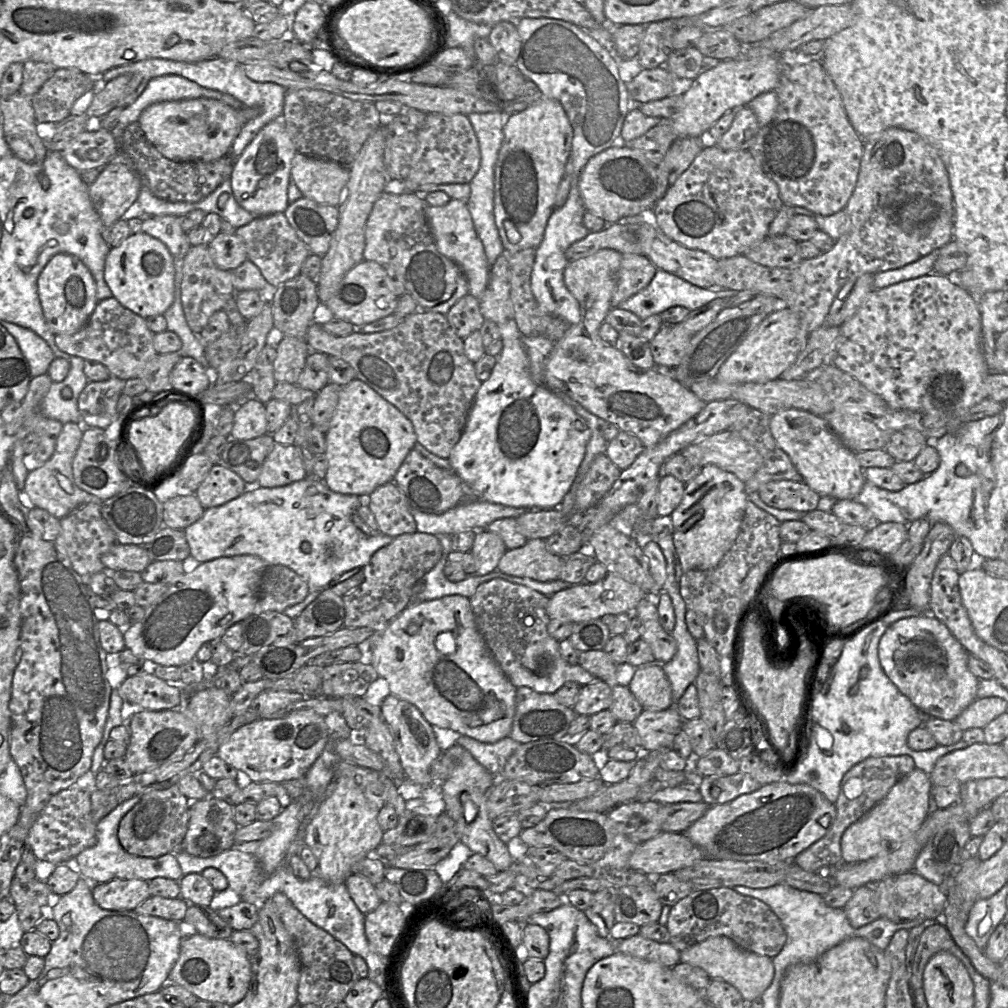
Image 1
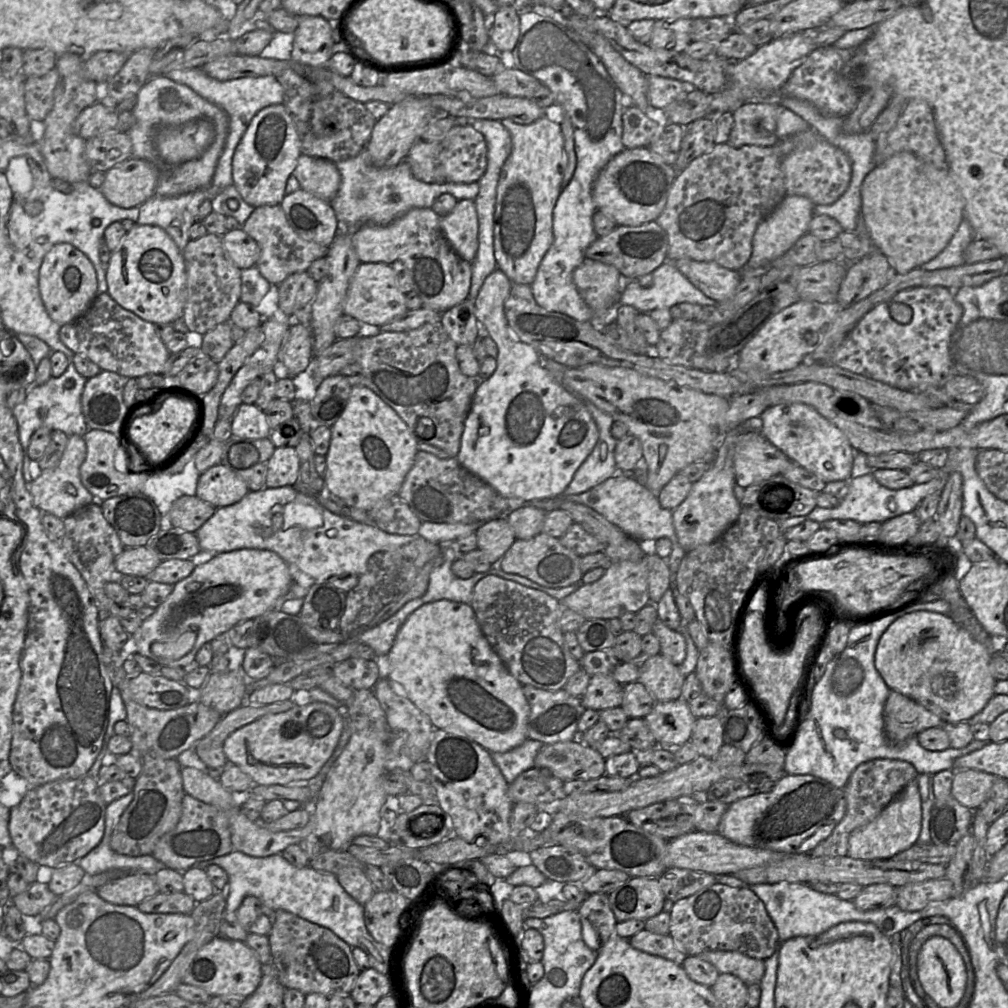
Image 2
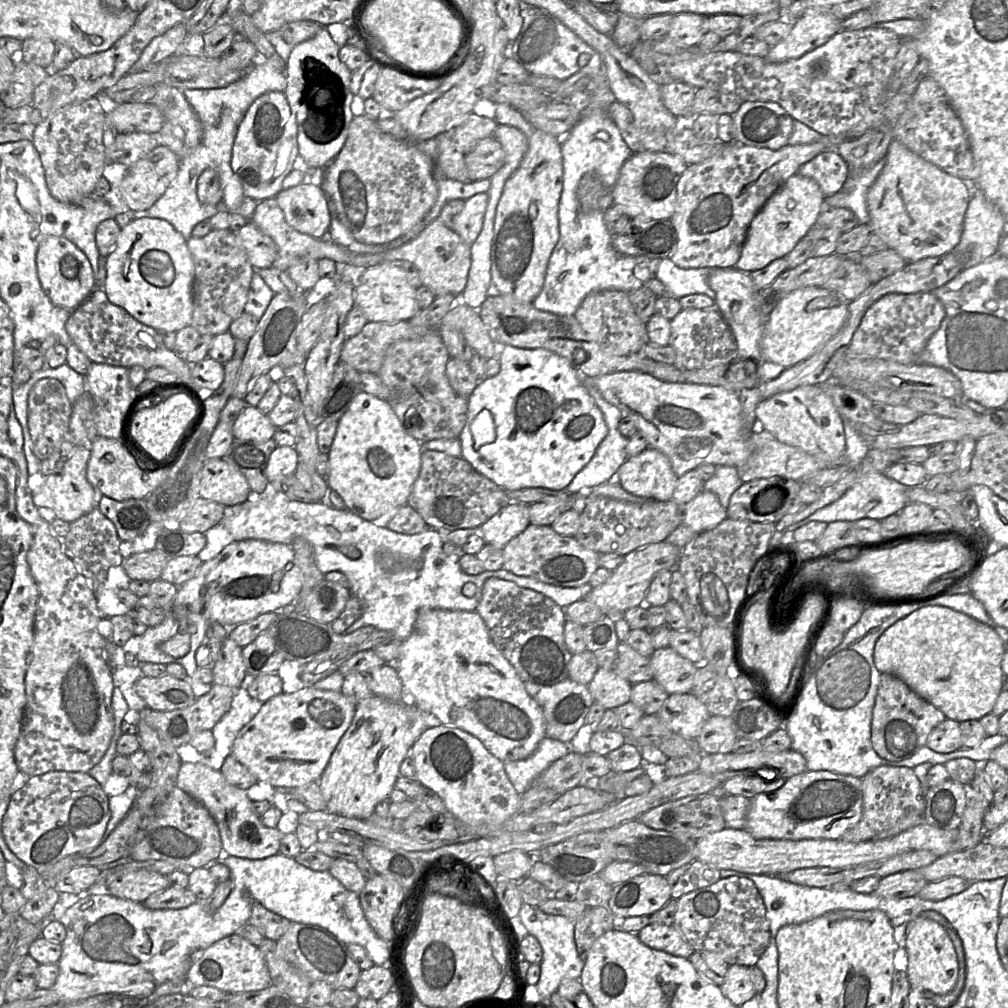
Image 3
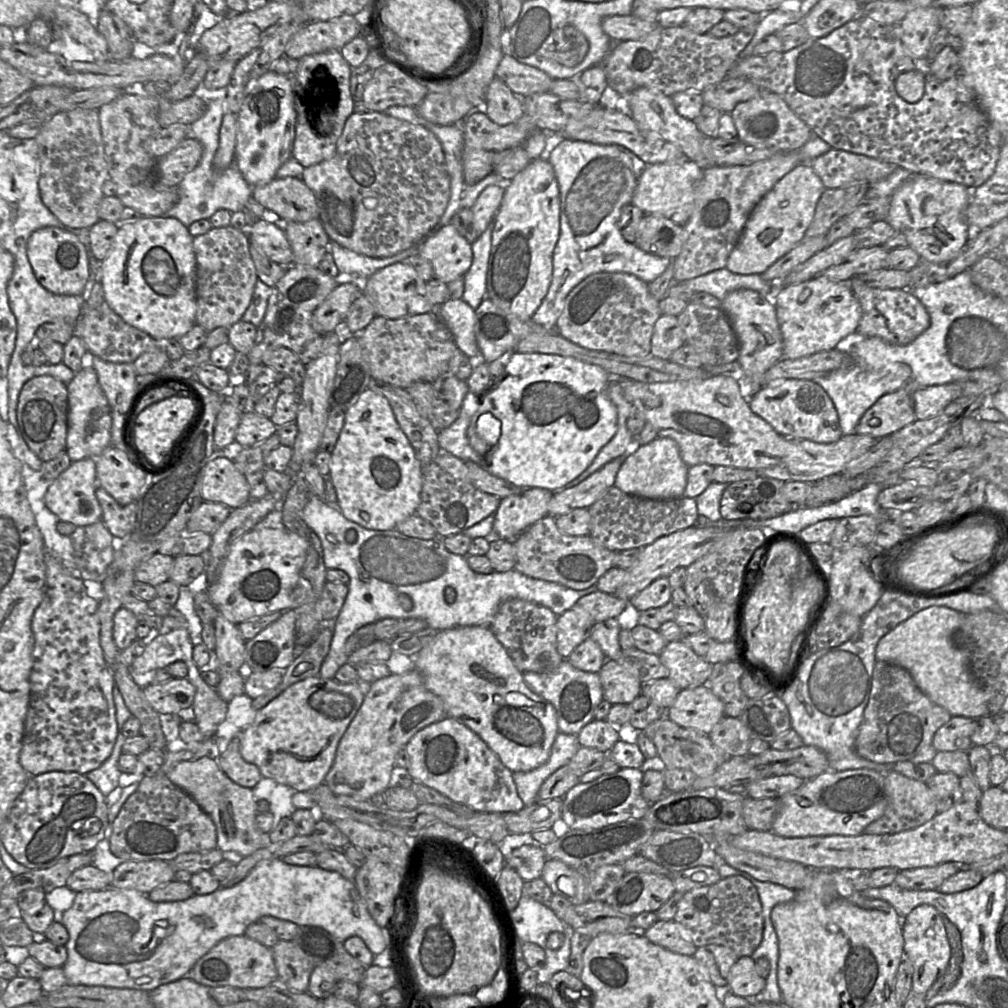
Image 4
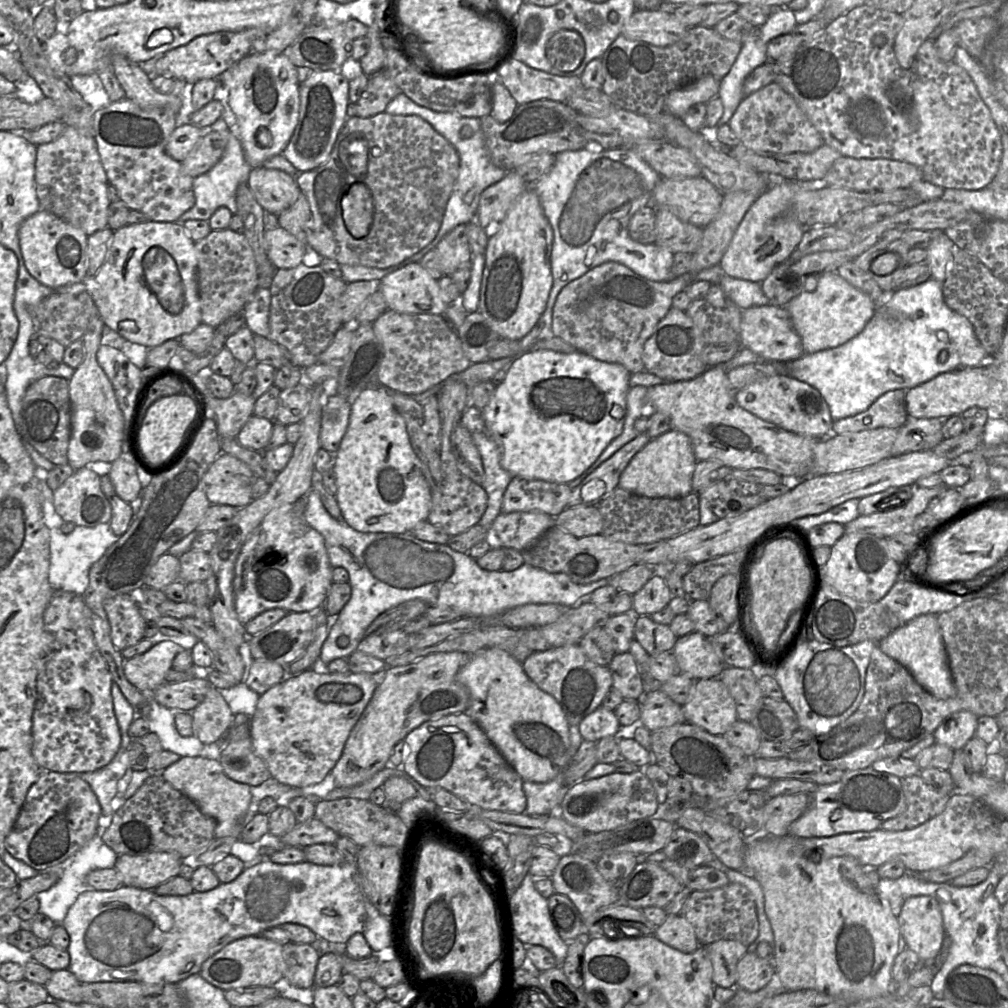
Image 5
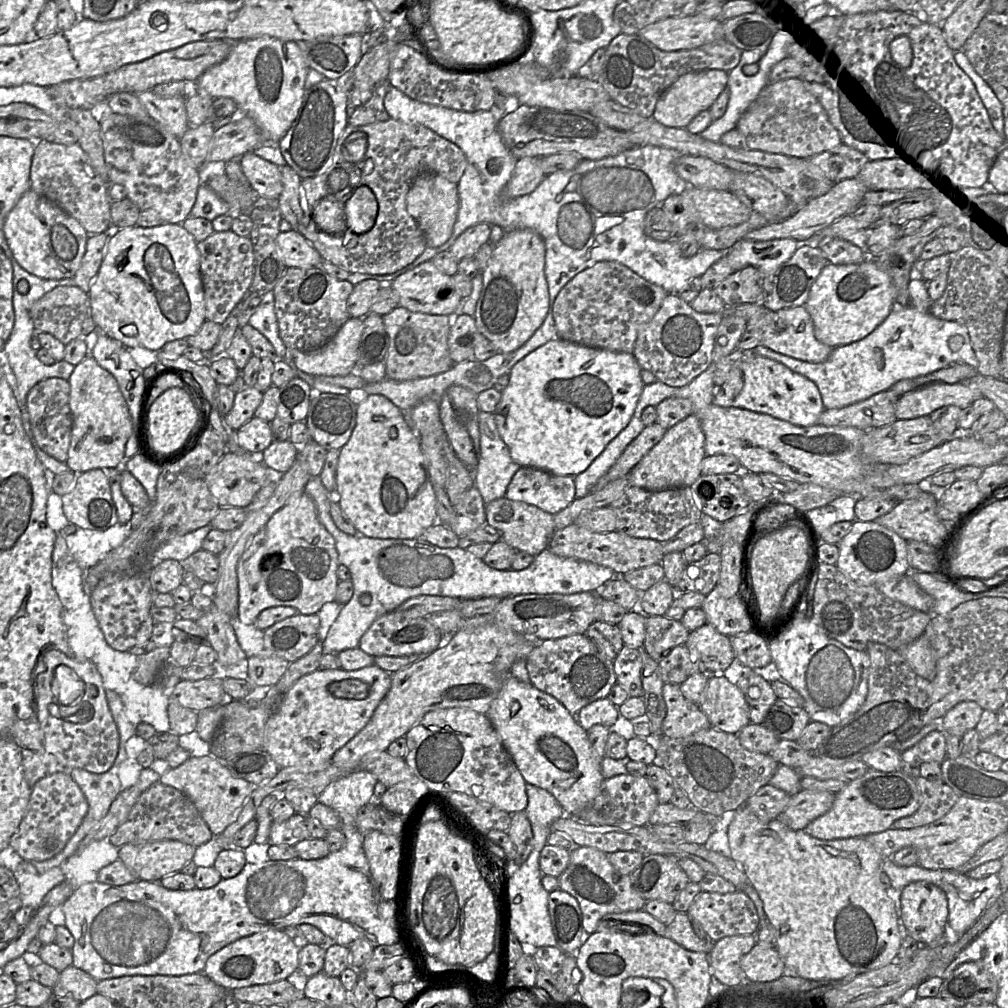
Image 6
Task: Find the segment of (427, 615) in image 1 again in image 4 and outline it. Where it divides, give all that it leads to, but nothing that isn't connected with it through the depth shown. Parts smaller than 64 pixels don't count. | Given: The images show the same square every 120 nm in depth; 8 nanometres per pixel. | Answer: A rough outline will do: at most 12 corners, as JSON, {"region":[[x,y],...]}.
{"region":[[489,626],[438,631],[414,670],[510,771],[548,760],[556,710]]}

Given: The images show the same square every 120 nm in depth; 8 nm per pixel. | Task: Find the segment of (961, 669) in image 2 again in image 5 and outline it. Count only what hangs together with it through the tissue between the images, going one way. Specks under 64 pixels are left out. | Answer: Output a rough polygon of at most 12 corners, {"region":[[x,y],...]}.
{"region":[[936,614],[878,645],[934,697],[956,688]]}

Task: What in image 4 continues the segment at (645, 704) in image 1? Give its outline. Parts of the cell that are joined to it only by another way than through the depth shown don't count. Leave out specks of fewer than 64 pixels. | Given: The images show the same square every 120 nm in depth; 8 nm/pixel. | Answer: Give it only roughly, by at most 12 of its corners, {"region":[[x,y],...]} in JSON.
{"region":[[683,639],[659,657],[681,690],[706,684],[714,665]]}

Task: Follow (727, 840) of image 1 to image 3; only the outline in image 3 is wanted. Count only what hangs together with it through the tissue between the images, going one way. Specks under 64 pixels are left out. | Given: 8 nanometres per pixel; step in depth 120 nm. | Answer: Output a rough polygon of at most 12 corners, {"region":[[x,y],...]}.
{"region":[[805,771],[750,798],[755,839],[840,839],[859,777]]}

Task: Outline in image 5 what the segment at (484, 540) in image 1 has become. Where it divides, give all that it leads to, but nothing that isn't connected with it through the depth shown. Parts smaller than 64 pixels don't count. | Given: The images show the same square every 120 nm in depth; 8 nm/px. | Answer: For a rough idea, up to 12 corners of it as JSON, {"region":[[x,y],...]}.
{"region":[[513,477],[501,512],[566,509],[567,484]]}

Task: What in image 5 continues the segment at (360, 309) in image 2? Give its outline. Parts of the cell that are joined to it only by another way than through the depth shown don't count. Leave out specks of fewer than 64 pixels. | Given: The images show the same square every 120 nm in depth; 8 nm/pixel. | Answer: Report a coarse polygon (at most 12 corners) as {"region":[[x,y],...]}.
{"region":[[410,263],[380,280],[388,309],[443,315],[436,279]]}

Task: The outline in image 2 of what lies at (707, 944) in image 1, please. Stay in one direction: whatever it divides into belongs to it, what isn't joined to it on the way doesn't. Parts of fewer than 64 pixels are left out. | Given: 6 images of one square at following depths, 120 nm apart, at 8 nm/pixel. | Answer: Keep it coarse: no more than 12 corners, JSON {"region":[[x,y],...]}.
{"region":[[707,950],[698,955],[719,973],[747,986],[760,984],[765,962],[736,951]]}

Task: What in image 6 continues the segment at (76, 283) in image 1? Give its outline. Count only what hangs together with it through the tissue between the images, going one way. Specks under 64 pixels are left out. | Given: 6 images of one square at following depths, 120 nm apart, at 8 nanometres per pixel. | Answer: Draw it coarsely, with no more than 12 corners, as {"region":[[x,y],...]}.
{"region":[[32,189],[3,232],[18,264],[73,278],[89,235]]}

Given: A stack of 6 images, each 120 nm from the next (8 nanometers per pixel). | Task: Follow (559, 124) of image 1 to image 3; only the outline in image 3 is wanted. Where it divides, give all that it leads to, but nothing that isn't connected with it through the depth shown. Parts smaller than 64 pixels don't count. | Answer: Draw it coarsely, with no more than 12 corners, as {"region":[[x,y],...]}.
{"region":[[496,103],[528,149],[505,182],[492,289],[532,303],[560,237],[561,138]]}

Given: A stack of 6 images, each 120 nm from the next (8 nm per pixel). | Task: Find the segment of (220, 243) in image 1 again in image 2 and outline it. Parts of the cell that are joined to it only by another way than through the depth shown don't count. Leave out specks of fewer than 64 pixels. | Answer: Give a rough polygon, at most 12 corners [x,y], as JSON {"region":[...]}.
{"region":[[242,228],[221,238],[229,259],[243,270],[256,265],[260,248]]}

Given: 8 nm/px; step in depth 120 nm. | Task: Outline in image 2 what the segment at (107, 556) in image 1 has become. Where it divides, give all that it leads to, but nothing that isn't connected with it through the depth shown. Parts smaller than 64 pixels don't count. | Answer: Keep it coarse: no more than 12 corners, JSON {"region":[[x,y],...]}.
{"region":[[147,546],[125,548],[115,560],[123,575],[146,577],[161,560]]}

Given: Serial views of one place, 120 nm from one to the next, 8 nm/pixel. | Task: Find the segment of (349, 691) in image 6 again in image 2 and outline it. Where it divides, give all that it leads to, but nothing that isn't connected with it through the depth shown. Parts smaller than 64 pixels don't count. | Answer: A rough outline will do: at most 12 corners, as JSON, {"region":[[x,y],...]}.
{"region":[[306,698],[224,742],[254,785],[307,784],[345,719]]}

